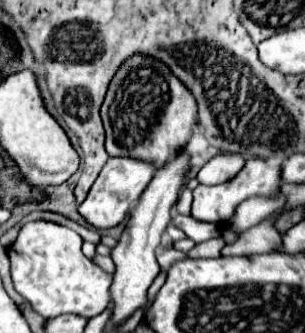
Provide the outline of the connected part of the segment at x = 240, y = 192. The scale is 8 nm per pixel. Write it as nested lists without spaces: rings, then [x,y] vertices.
[[[247,159],[245,167],[231,181],[225,181],[221,185],[199,185],[193,191],[191,215],[197,221],[205,221],[205,223],[217,223],[217,225],[229,223],[233,211],[237,209],[237,203],[243,203],[253,195],[277,195],[277,191],[281,191],[281,181],[283,179],[279,165],[271,165],[269,161],[263,159]]]

